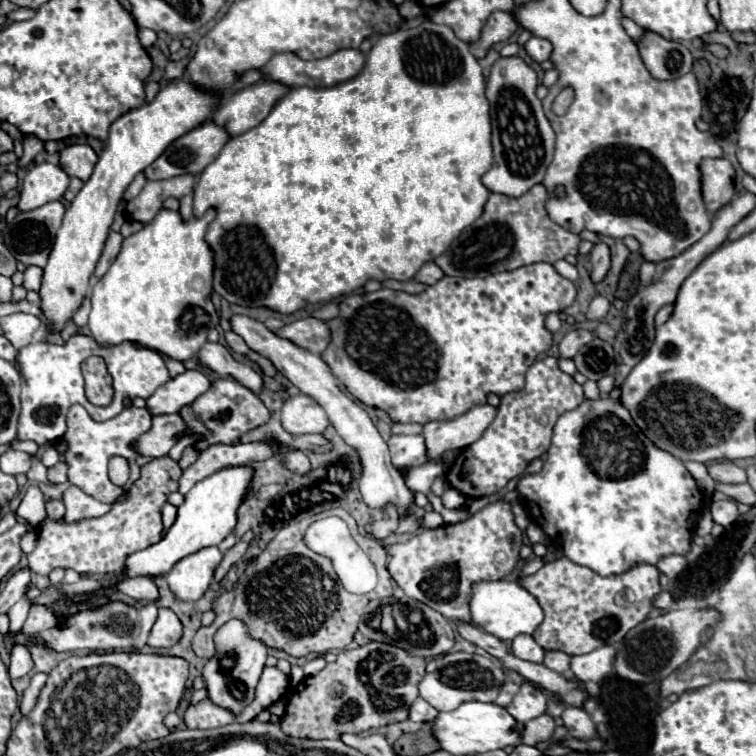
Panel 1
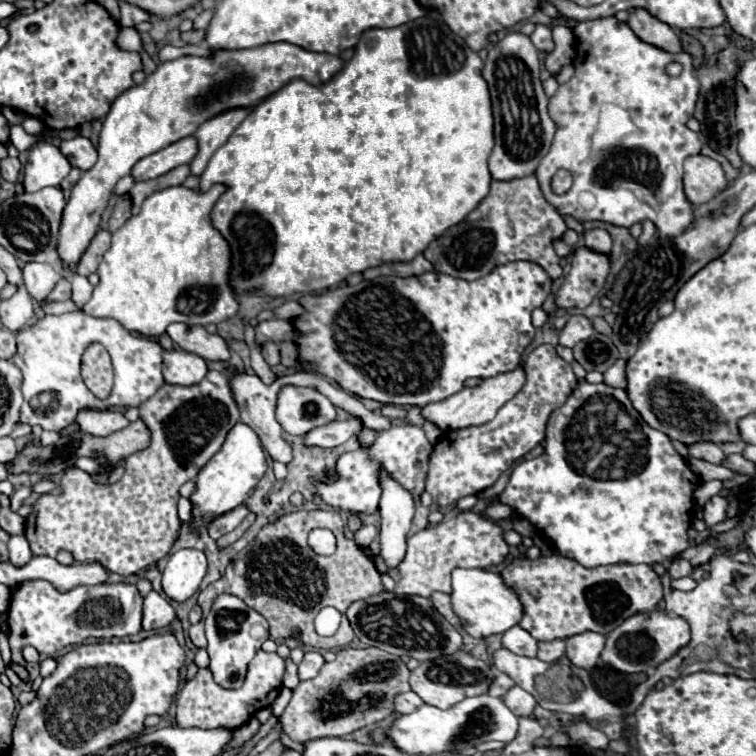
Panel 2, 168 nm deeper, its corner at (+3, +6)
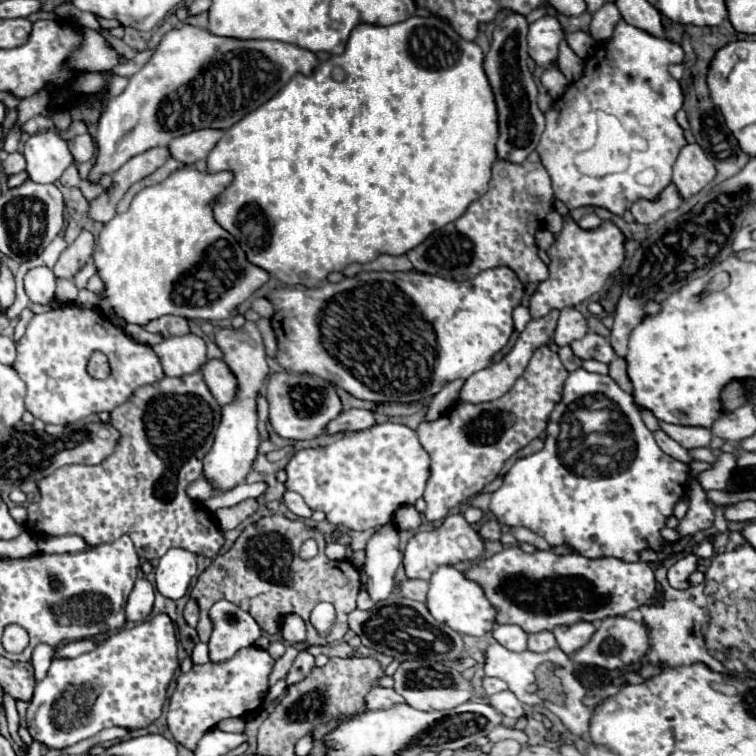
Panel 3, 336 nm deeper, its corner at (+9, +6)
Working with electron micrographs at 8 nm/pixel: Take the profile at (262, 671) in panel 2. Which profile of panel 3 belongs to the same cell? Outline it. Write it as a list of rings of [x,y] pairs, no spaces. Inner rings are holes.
[[[253,645],[241,649],[233,659],[225,663],[193,665],[189,673],[181,673],[177,677],[177,687],[169,699],[167,709],[167,723],[173,739],[185,749],[193,751],[199,739],[219,721],[229,717],[245,717],[257,711],[265,701],[273,663],[275,659],[265,649],[257,649]]]

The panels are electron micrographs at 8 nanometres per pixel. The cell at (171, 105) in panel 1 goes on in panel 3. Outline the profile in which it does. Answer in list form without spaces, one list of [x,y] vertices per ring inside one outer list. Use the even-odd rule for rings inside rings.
[[[187,23],[181,29],[169,31],[161,39],[149,63],[139,73],[129,77],[129,85],[125,87],[125,91],[109,99],[97,125],[97,159],[89,171],[89,181],[99,183],[105,173],[115,173],[131,157],[145,153],[153,147],[167,147],[175,137],[189,131],[205,127],[229,129],[247,113],[269,101],[295,73],[313,73],[317,63],[319,61],[315,53],[281,41],[239,41],[217,37],[205,29],[197,29]]]

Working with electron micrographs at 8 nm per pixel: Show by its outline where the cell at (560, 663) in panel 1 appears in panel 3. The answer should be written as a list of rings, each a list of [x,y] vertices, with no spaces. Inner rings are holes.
[[[541,631],[541,633],[529,635],[529,651],[543,653],[543,651],[549,651],[553,647],[557,647],[557,641],[555,641],[555,635],[551,631]]]

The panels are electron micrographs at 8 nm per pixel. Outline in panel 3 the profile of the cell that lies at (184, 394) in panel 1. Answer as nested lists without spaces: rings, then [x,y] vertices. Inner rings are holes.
[[[193,333],[183,337],[163,339],[159,345],[153,345],[153,349],[161,359],[167,377],[181,377],[187,373],[195,373],[207,361],[205,341]]]

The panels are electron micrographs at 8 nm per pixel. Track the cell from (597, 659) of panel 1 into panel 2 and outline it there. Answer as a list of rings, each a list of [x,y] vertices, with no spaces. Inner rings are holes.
[[[585,631],[579,635],[567,637],[565,645],[567,645],[567,657],[569,661],[573,661],[573,665],[583,667],[583,669],[593,669],[605,645],[605,635]]]

